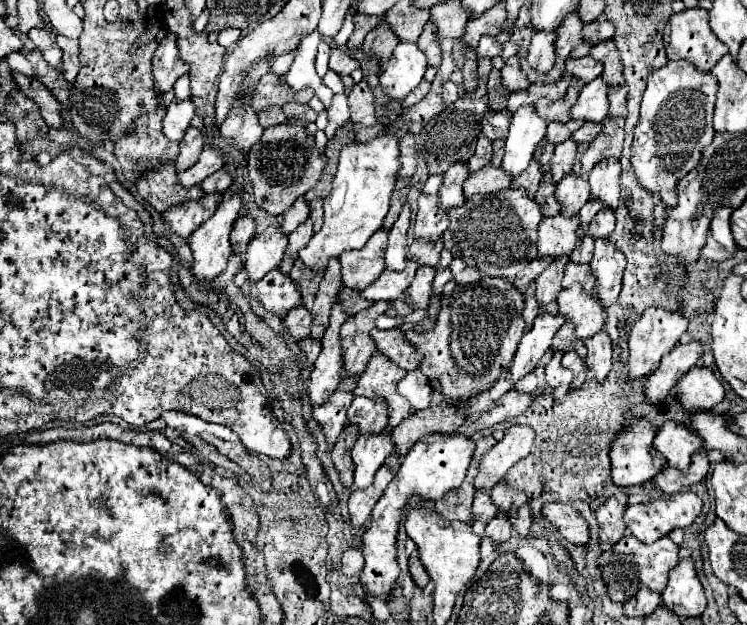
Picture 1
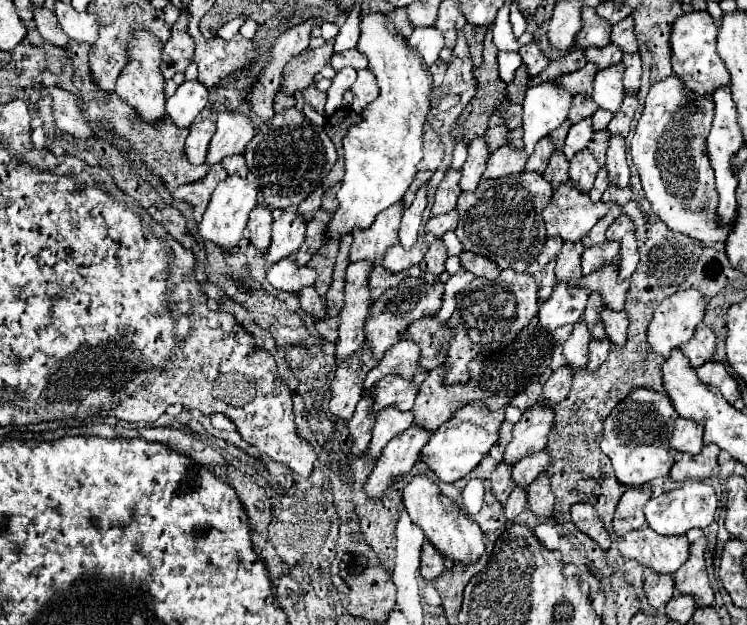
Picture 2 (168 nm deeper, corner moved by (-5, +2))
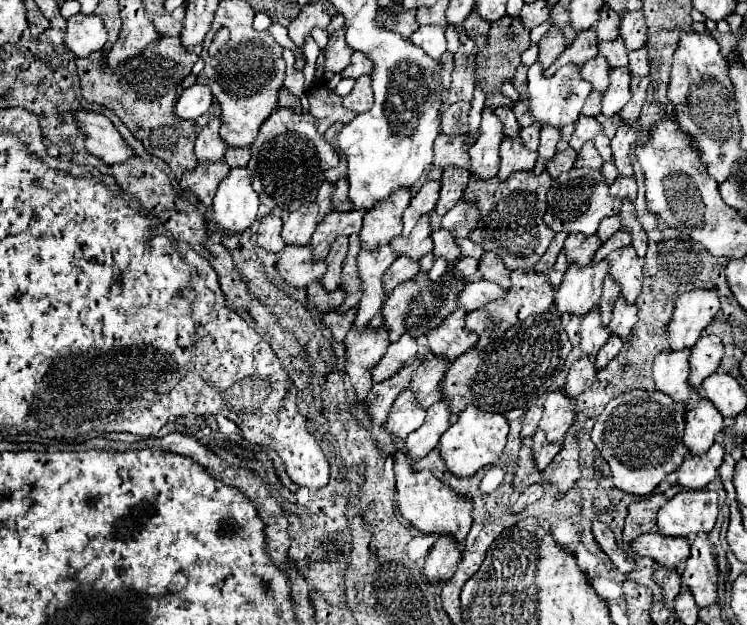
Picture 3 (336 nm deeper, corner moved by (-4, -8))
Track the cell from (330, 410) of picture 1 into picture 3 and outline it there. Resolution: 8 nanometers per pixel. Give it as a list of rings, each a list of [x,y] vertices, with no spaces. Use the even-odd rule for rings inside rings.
[[[363,326],[361,330],[349,330],[345,338],[347,346],[347,374],[351,384],[359,396],[359,400],[367,398],[373,380],[371,370],[377,366],[381,356],[389,346],[389,334],[385,326]]]

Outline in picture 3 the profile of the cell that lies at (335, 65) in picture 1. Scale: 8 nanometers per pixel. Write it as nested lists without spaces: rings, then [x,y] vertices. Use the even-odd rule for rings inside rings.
[[[355,52],[351,56],[351,64],[341,74],[351,76],[351,78],[359,78],[359,76],[365,76],[365,74],[371,74],[371,72],[373,72],[373,62],[369,62],[369,58],[365,58],[365,54]]]

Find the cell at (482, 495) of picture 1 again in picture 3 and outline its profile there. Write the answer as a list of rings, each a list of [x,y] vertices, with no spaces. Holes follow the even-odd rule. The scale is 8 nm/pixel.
[[[523,442],[523,448],[519,452],[519,460],[517,460],[517,472],[513,478],[513,488],[517,490],[525,490],[527,486],[531,486],[533,482],[541,482],[543,474],[541,470],[537,470],[535,460],[533,460],[533,450],[531,450],[531,442]]]

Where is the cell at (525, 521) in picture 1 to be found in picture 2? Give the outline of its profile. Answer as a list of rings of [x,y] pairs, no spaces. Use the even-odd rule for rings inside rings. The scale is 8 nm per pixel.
[[[542,472],[526,490],[528,508],[538,518],[548,518],[554,512],[554,494],[548,484],[548,472]]]

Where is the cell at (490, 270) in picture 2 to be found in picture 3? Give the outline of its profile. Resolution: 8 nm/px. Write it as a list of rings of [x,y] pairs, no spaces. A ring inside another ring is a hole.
[[[493,252],[483,254],[481,264],[479,264],[479,272],[481,272],[483,280],[501,284],[503,288],[511,286],[511,278],[509,278],[511,270],[507,270],[507,266],[501,262],[501,258],[497,258],[497,254],[493,254]]]

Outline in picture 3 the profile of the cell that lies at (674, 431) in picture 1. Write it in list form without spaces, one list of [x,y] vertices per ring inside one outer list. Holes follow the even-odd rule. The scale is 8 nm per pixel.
[[[703,398],[693,410],[687,410],[685,420],[685,446],[691,450],[691,454],[705,454],[715,442],[715,436],[723,430],[721,412],[713,406],[713,402]]]

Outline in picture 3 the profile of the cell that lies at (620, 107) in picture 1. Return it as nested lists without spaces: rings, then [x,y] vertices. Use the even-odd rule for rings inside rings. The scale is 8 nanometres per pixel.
[[[645,46],[641,50],[629,52],[629,70],[633,76],[647,76],[649,74],[649,58]]]

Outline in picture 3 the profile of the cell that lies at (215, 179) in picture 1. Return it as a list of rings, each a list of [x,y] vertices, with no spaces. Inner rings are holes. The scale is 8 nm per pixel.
[[[227,148],[227,154],[225,154],[225,160],[231,168],[239,168],[239,166],[247,166],[251,158],[251,152],[249,148]]]

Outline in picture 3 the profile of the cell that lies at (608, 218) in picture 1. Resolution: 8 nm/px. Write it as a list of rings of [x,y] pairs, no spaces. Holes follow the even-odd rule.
[[[631,176],[631,178],[617,178],[609,186],[609,194],[611,196],[619,196],[619,198],[631,198],[631,200],[635,200],[635,196],[637,196],[635,176]]]

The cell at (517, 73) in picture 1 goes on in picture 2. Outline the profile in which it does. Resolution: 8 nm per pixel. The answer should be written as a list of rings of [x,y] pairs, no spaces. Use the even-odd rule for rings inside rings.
[[[534,42],[522,46],[520,48],[520,56],[522,56],[522,62],[526,66],[528,76],[536,76],[536,74],[540,74],[548,66],[548,58],[542,54],[538,44],[534,44]]]

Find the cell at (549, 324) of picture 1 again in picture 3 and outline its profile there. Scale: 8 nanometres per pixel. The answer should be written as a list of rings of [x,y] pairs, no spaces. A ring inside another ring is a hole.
[[[605,260],[587,264],[587,266],[571,264],[563,276],[559,290],[555,292],[557,310],[561,314],[573,312],[573,314],[583,316],[591,308],[595,308],[601,298],[607,270],[609,270],[609,264]]]

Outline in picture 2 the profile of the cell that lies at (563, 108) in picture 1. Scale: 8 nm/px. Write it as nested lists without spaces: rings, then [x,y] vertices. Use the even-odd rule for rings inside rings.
[[[586,64],[584,68],[580,68],[578,72],[570,72],[570,74],[564,74],[560,80],[558,80],[558,88],[566,88],[572,96],[576,94],[582,94],[582,96],[590,96],[592,94],[592,80],[596,76],[598,68],[594,64]]]

